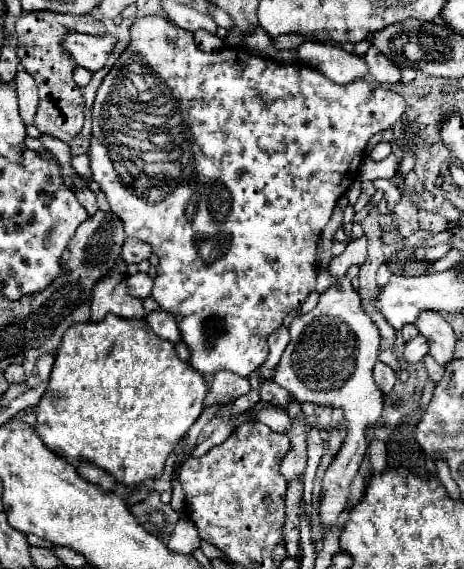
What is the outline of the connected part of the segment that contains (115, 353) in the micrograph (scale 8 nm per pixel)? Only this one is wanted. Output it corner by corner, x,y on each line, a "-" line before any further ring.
106,315
100,323
76,323
76,325
68,327
68,331
64,333
60,347
56,351
56,361
54,361
52,375
50,375
50,385
48,385
46,393
42,395
38,407
36,407
36,433
50,451
62,455
70,465
78,465
80,461
88,461
88,463
104,469
106,473
110,473
120,485
136,487
136,485
144,483
146,479
156,479
164,473
166,459
176,449
180,439
188,433
192,423
200,417
200,413
204,409
206,393
208,393
206,379
198,371
192,371
188,367
188,363
180,361
174,353
174,345
170,341
156,337
156,333
148,327
146,321
136,323
136,319
120,319
116,315

